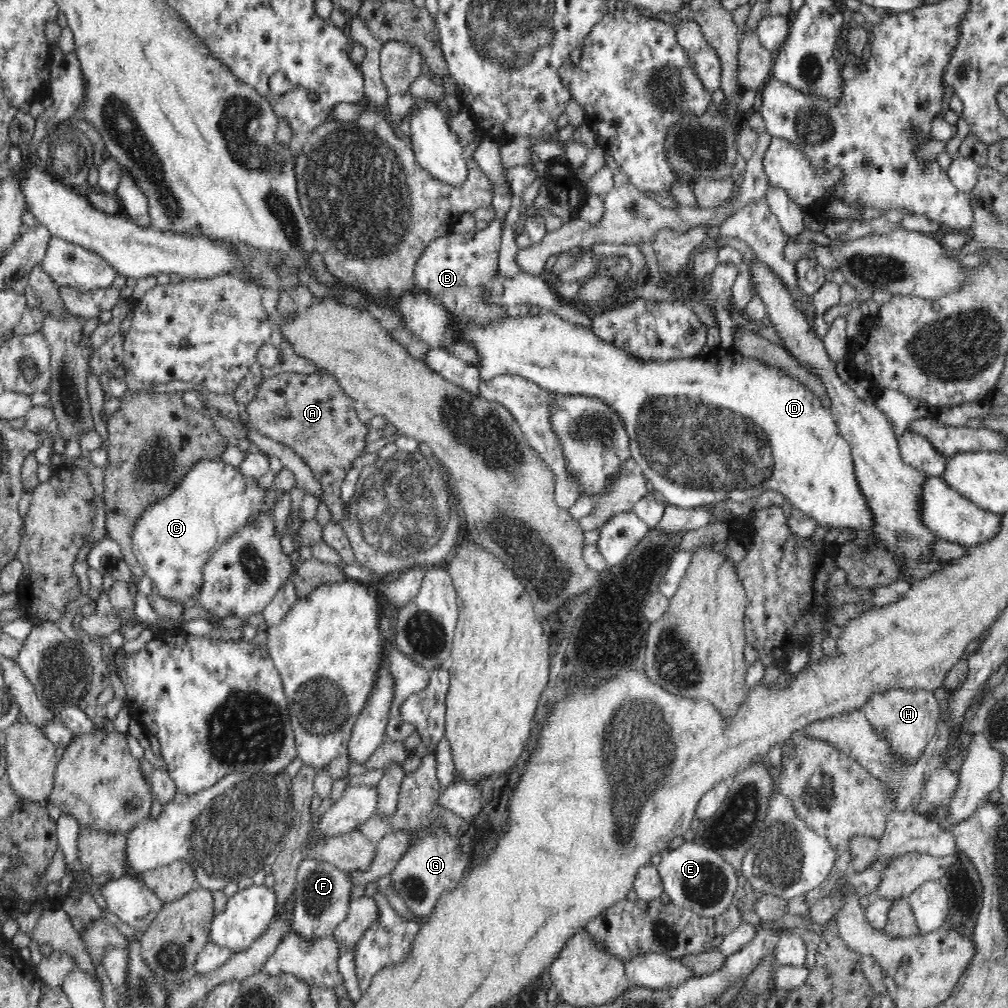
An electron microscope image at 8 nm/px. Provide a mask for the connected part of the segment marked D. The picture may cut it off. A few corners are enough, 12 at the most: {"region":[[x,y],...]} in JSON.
{"region":[[553,312],[456,318],[478,376],[602,399],[683,509],[781,492],[872,546],[821,398],[719,345],[638,366]]}

